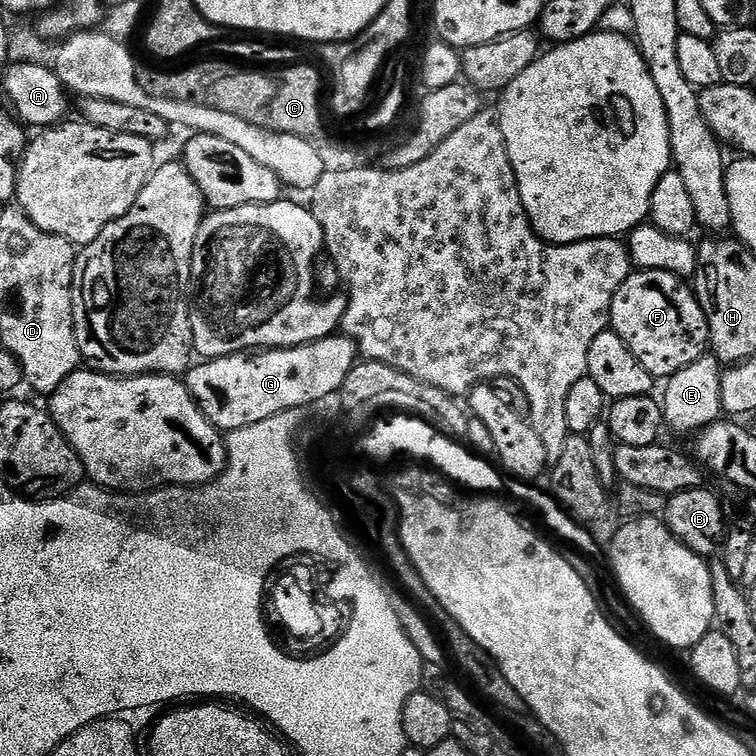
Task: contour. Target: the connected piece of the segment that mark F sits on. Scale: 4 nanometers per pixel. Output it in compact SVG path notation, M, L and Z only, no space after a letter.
M666 269L633 270L618 286L610 306L610 328L630 346L630 354L650 370L654 378L678 374L709 351L706 314L693 285Z

